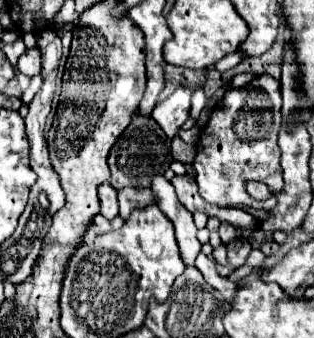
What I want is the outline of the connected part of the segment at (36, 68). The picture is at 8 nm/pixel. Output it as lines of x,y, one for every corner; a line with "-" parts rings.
39,47
25,49
25,53
17,61
17,67
21,73
25,73
29,77
39,75
41,73
41,51
39,51

